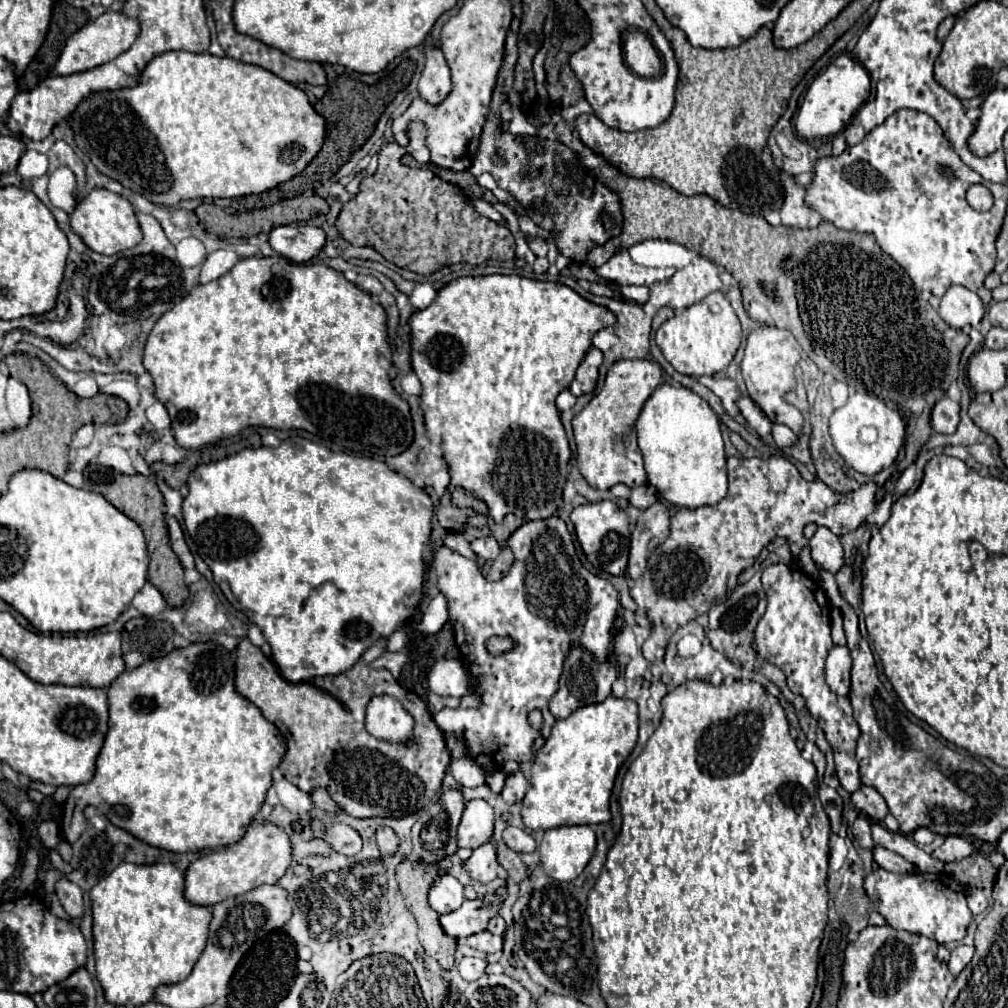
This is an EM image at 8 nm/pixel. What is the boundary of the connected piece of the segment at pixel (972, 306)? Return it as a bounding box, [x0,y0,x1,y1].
[938,285,984,329]

